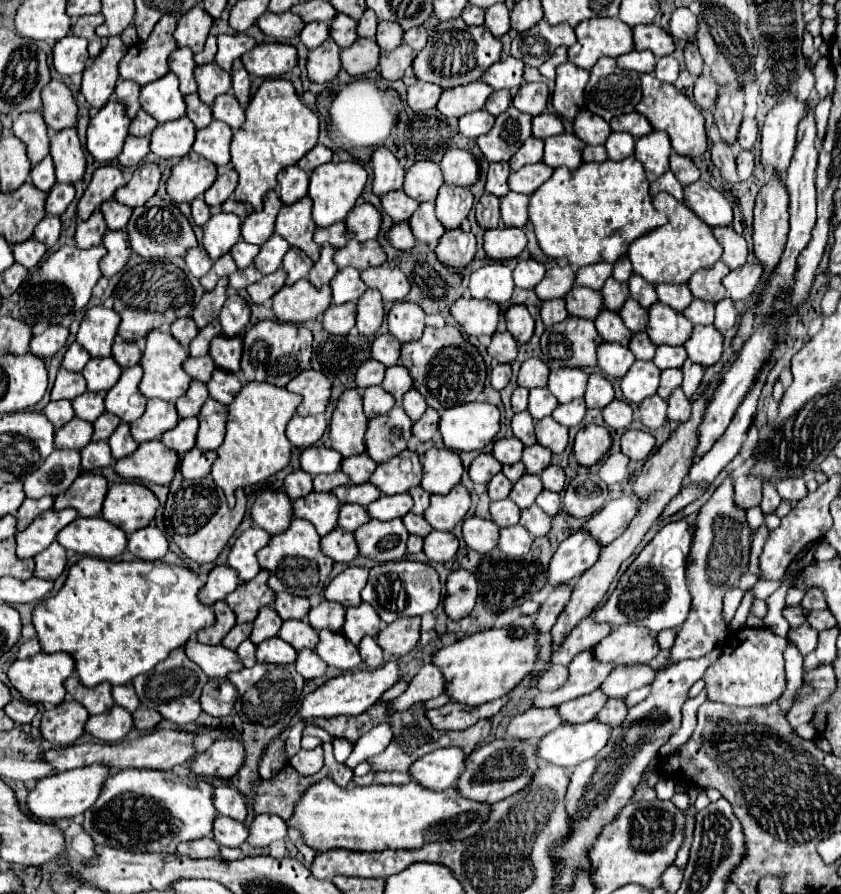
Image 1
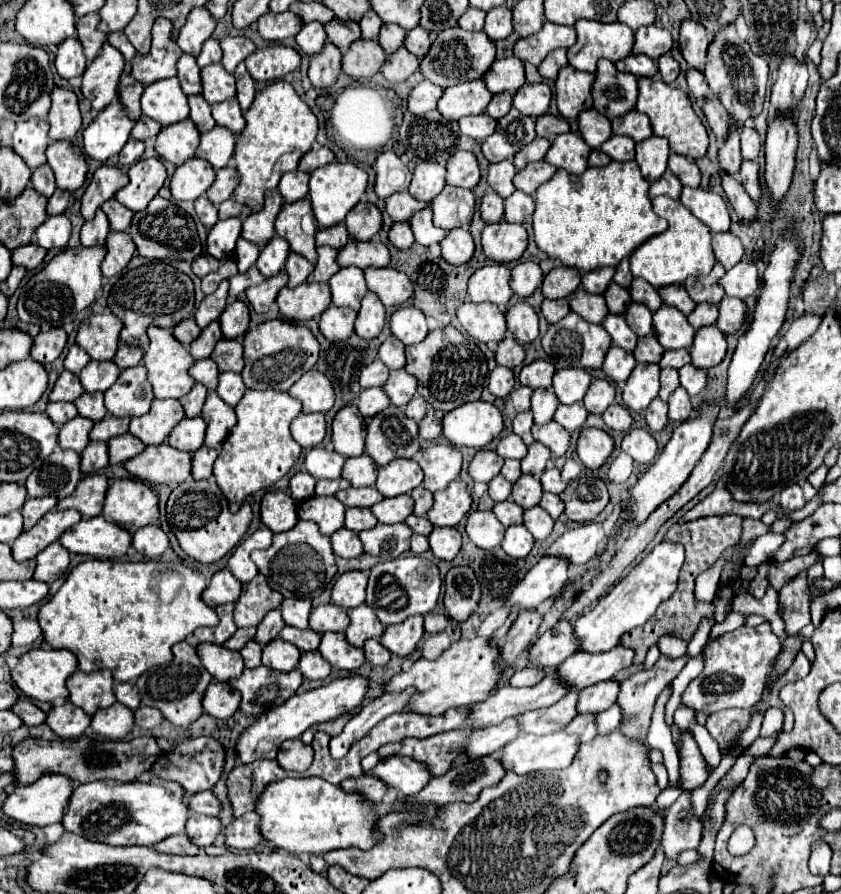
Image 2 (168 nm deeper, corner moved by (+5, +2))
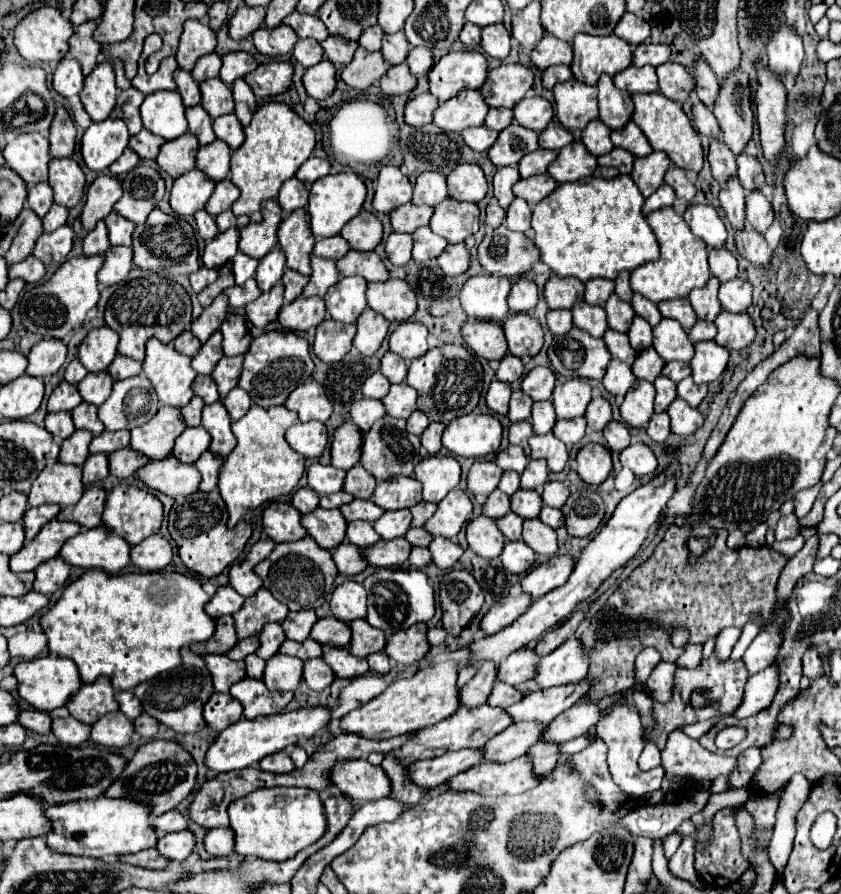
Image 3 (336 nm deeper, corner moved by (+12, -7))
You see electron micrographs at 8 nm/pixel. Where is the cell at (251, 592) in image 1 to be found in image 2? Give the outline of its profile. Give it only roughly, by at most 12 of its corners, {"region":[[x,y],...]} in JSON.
{"region":[[263,575],[243,587],[235,625],[257,627],[279,609],[283,595]]}

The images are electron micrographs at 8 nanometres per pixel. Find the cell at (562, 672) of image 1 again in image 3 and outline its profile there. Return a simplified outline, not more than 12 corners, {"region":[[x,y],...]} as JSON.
{"region":[[496,682],[490,706],[508,708],[524,696],[518,688]]}

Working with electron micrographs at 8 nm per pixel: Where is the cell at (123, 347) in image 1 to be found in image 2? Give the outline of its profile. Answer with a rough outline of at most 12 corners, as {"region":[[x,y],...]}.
{"region":[[121,343],[113,361],[121,367],[135,367],[143,349]]}

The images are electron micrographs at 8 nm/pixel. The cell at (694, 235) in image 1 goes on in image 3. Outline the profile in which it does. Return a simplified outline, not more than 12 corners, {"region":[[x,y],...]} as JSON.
{"region":[[674,208],[646,216],[660,258],[630,272],[654,304],[708,278],[706,244]]}

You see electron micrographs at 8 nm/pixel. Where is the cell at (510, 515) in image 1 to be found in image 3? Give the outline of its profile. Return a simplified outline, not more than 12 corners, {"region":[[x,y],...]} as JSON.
{"region":[[514,512],[496,520],[508,540],[522,538],[522,518]]}

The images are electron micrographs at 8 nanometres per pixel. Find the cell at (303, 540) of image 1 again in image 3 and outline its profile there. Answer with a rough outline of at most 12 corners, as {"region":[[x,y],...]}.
{"region":[[310,536],[256,566],[288,610],[330,616],[338,570]]}

